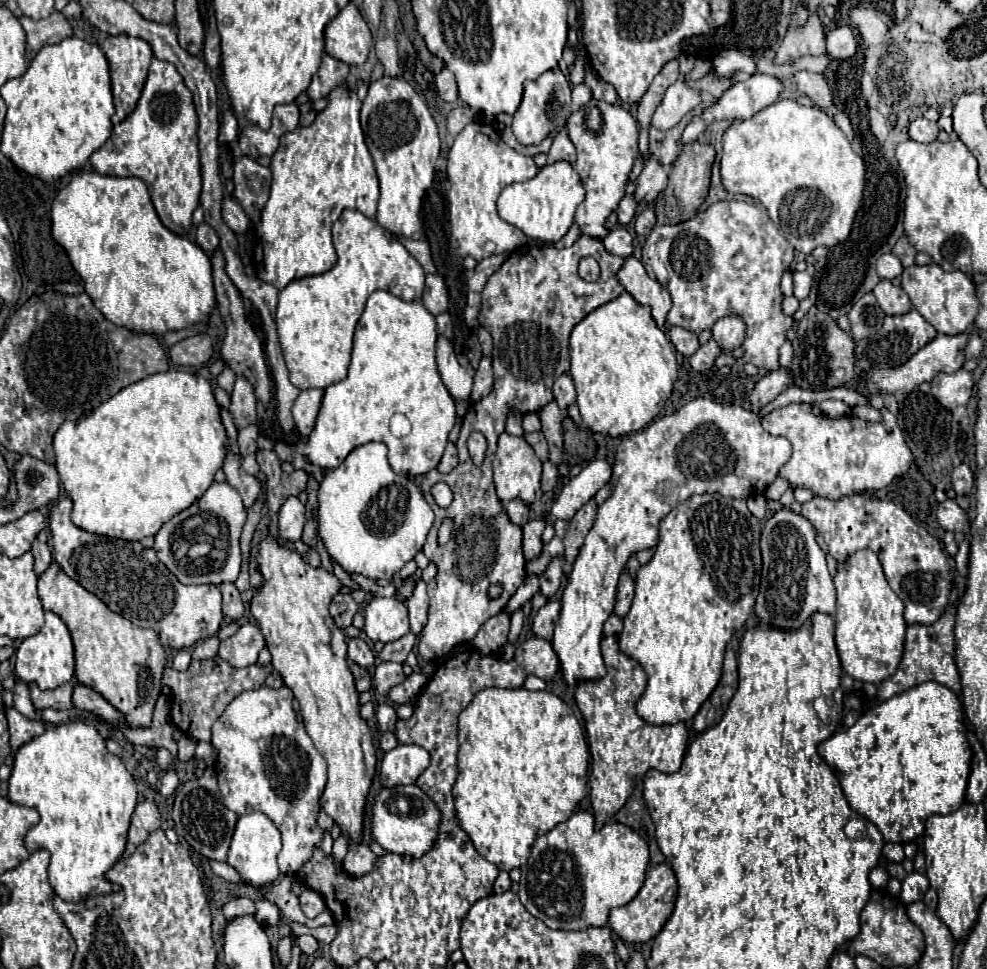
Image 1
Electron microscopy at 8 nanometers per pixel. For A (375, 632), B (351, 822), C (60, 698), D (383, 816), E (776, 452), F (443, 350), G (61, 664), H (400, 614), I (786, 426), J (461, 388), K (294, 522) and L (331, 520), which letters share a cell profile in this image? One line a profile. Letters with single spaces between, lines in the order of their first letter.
A H
B
C
D
E
F J
G
I
K
L

